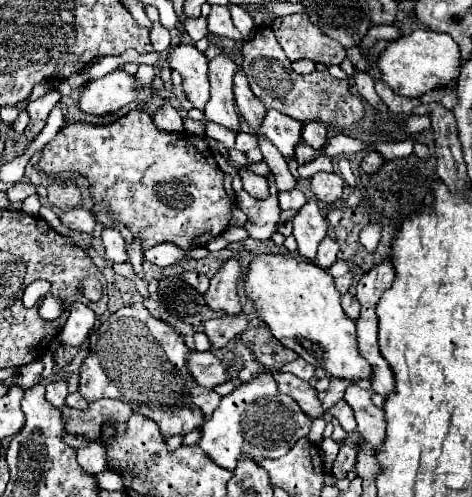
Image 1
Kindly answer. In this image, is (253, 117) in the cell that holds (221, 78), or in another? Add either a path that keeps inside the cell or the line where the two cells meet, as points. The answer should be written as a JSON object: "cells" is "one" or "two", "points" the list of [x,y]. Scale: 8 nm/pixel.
{"cells":"two","points":[[237,72],[233,79],[234,98],[236,101],[237,111],[239,112],[239,115],[241,117]]}

